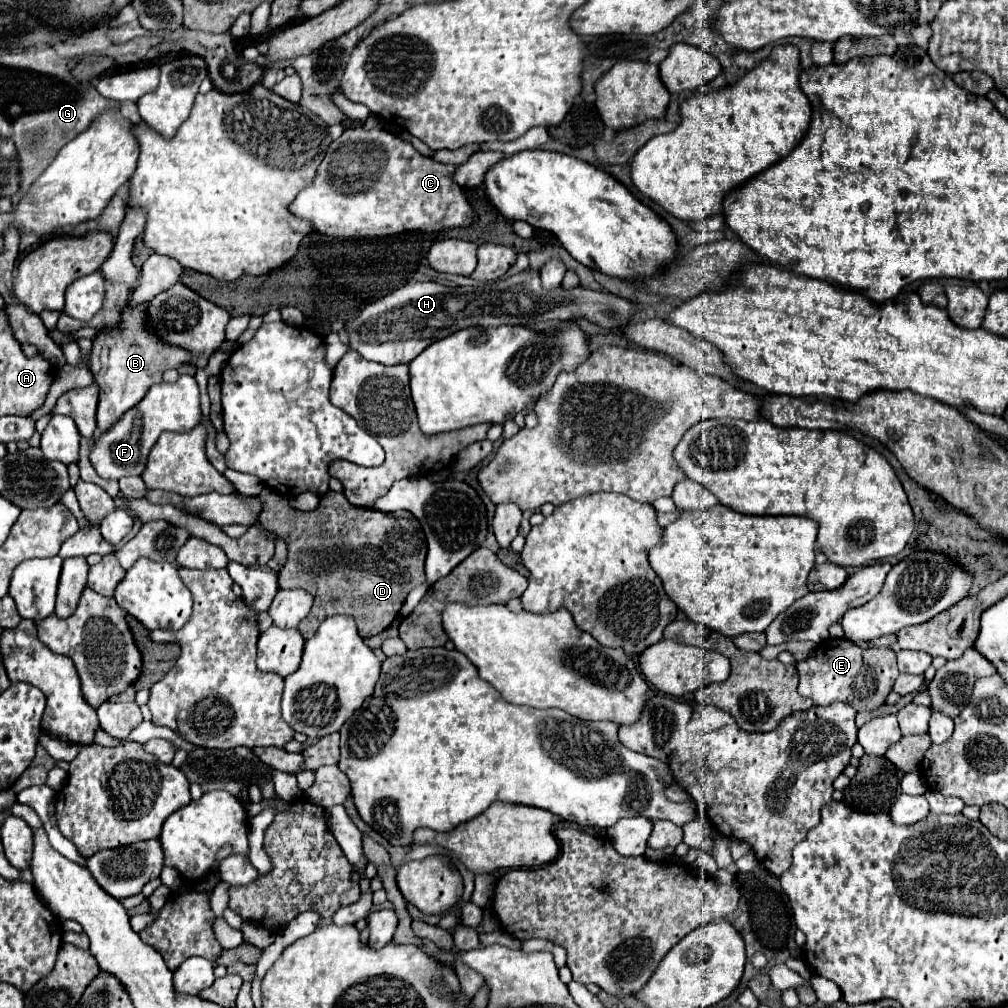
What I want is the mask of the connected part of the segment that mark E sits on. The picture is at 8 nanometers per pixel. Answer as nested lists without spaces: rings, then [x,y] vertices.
[[[847,639],[823,641],[809,659],[795,663],[795,669],[799,675],[799,695],[813,699],[815,705],[831,705],[833,701],[841,701],[851,705],[855,711],[871,711],[881,707],[899,675],[893,649],[879,647],[863,651]]]

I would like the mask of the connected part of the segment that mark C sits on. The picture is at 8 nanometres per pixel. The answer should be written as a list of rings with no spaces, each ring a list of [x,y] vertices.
[[[351,127],[331,143],[313,185],[303,189],[289,209],[301,219],[309,219],[315,231],[333,237],[387,237],[403,231],[441,233],[453,227],[469,227],[473,223],[473,207],[465,191],[451,181],[451,173],[455,173],[455,165],[423,157],[409,141],[389,131]]]

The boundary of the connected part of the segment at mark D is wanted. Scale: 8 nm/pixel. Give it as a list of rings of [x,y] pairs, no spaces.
[[[269,487],[263,489],[259,499],[265,505],[263,513],[259,515],[263,517],[263,527],[271,531],[275,537],[285,539],[287,551],[289,551],[287,563],[279,575],[279,587],[281,589],[307,589],[307,593],[311,593],[315,599],[309,617],[299,625],[299,631],[305,639],[311,639],[317,631],[317,627],[313,627],[313,621],[319,623],[325,617],[331,617],[337,613],[351,615],[363,639],[379,635],[399,615],[399,609],[407,593],[425,581],[423,563],[425,563],[425,553],[427,553],[427,541],[425,541],[419,521],[409,511],[381,513],[375,509],[355,507],[347,501],[343,493],[335,493],[335,491],[327,491],[321,497],[319,507],[309,513],[289,507],[287,499],[271,491]]]

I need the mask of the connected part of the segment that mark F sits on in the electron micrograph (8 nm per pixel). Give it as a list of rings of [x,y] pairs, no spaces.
[[[181,375],[175,383],[151,385],[139,405],[131,407],[123,417],[119,417],[119,421],[115,421],[115,425],[107,433],[99,435],[99,439],[93,437],[93,447],[89,453],[91,465],[103,479],[119,481],[121,477],[141,475],[147,463],[147,455],[163,431],[185,433],[191,431],[199,421],[199,387],[193,377]]]

